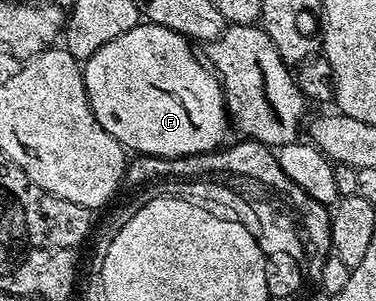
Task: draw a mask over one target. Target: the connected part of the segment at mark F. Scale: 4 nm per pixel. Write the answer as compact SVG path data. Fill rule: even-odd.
M141 21L137 27L130 29L130 33L114 37L110 45L102 45L98 53L83 60L82 70L90 109L98 125L102 125L102 129L106 129L106 133L110 133L110 137L114 137L129 152L177 159L183 155L205 155L225 142L224 134L230 131L230 120L224 107L224 88L202 59L200 64L192 47L189 39L174 33L174 29Z

